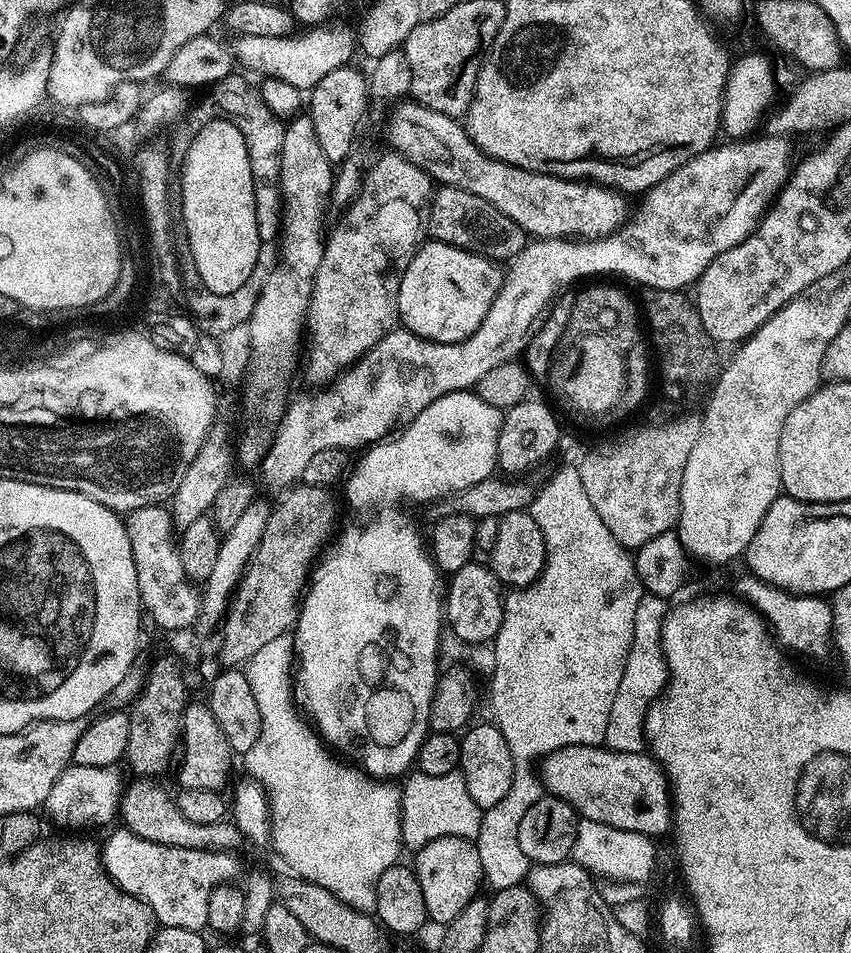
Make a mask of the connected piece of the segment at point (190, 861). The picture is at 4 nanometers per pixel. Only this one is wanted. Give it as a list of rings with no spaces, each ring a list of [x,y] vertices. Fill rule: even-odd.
[[[117,827],[117,832],[108,836],[108,841],[102,844],[102,861],[104,871],[123,892],[138,898],[143,904],[148,905],[152,915],[155,916],[157,925],[169,928],[182,926],[182,930],[194,930],[203,933],[208,928],[206,906],[210,906],[210,896],[216,888],[227,885],[236,876],[240,864],[235,860],[232,852],[211,852],[210,850],[194,850],[193,848],[179,848],[178,846],[162,846],[151,844],[138,838],[127,828]]]

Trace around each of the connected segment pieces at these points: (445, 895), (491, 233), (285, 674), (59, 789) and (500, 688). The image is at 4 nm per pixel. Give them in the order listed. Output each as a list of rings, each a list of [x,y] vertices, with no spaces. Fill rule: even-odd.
[[[444,838],[430,842],[415,853],[414,871],[418,886],[422,886],[422,898],[426,902],[428,919],[434,925],[446,926],[470,906],[470,902],[481,891],[485,879],[482,862],[475,843],[460,838]]]
[[[441,187],[430,201],[430,215],[426,220],[426,232],[433,240],[440,240],[455,248],[467,252],[476,252],[480,256],[490,256],[497,262],[511,261],[517,256],[526,243],[524,233],[513,220],[494,210],[484,198],[466,194],[457,188]]]
[[[287,635],[266,642],[258,654],[249,658],[246,671],[250,690],[258,702],[258,711],[262,713],[262,734],[258,734],[258,742],[254,742],[252,749],[243,753],[242,760],[248,767],[247,775],[259,781],[267,792],[272,817],[271,847],[276,847],[277,854],[296,871],[293,873],[299,879],[330,890],[330,894],[354,910],[372,914],[376,910],[378,878],[401,859],[401,789],[394,788],[390,782],[375,782],[363,771],[340,768],[336,761],[328,758],[329,753],[310,730],[308,733],[305,721],[294,707],[294,680],[290,675],[293,662],[294,644]]]
[[[71,764],[54,782],[53,789],[44,800],[43,809],[59,829],[84,830],[106,825],[117,817],[120,795],[124,789],[117,769],[106,767],[78,766]],[[76,828],[76,829],[72,829]]]
[[[575,463],[564,464],[538,491],[533,495],[530,511],[534,522],[538,522],[538,530],[542,530],[542,538],[546,542],[546,562],[544,572],[529,588],[512,590],[504,597],[504,617],[494,643],[491,645],[492,664],[496,669],[492,672],[492,716],[500,733],[506,738],[510,752],[516,756],[535,756],[539,761],[547,758],[560,748],[590,747],[604,744],[606,722],[610,722],[610,706],[614,706],[614,698],[618,694],[618,686],[622,682],[622,674],[626,666],[626,658],[630,654],[630,642],[634,638],[634,610],[638,610],[638,602],[642,595],[640,581],[636,578],[636,565],[629,549],[621,546],[606,530],[606,522],[598,518],[598,510],[586,498],[586,489],[582,486],[580,469]]]

